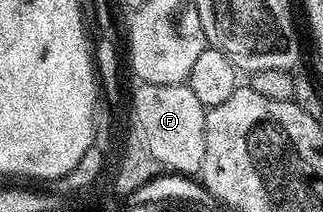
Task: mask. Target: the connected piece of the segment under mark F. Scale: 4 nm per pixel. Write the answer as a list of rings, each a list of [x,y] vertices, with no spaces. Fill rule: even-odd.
[[[138,82],[133,87],[135,99],[136,120],[140,125],[142,137],[146,137],[147,145],[152,156],[170,162],[167,167],[174,174],[194,176],[199,173],[204,157],[204,136],[207,107],[196,100],[196,92],[192,92],[189,84],[152,84],[151,82]]]

